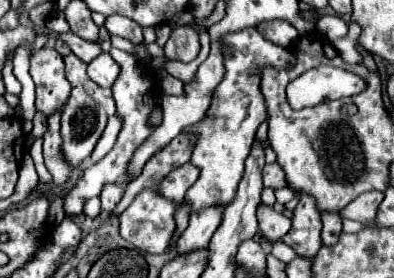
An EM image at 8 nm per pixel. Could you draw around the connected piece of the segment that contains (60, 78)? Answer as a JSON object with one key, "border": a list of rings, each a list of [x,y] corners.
{"border":[[[43,47],[31,54],[29,73],[35,81],[37,99],[35,107],[45,117],[51,117],[55,111],[61,111],[69,99],[71,87],[65,79],[63,57],[49,47]]]}

